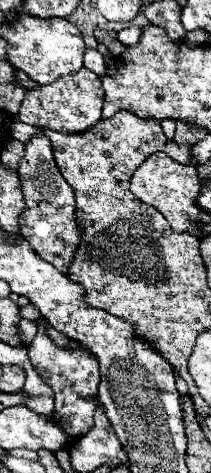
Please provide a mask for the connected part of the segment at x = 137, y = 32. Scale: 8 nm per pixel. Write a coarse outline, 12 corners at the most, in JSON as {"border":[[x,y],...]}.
{"border":[[141,26],[123,28],[117,38],[125,46],[141,40]]}

